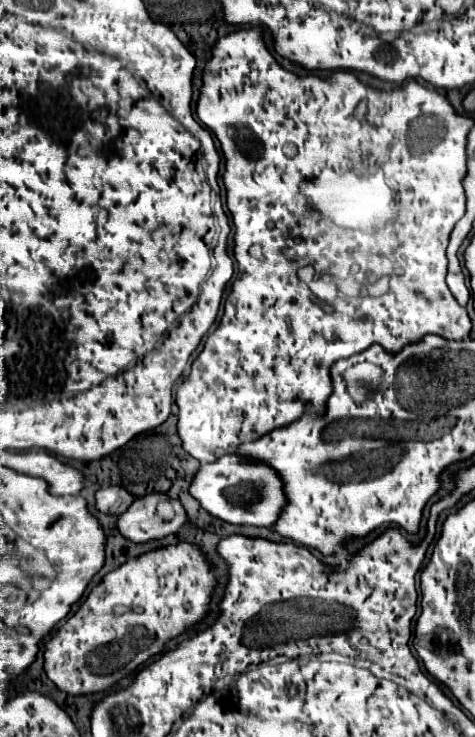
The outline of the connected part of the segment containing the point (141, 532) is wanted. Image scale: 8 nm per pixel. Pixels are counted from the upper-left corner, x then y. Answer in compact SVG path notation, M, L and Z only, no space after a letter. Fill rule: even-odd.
M148 494L132 502L118 518L116 528L126 540L140 544L176 534L184 522L186 512L178 500L170 500L164 494Z

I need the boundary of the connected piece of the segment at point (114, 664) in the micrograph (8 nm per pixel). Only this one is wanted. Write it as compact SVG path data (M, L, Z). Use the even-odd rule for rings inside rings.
M174 544L154 552L146 552L138 558L126 560L120 568L108 572L98 586L94 586L88 598L80 604L74 616L70 616L44 644L44 672L66 694L94 694L110 688L122 676L132 674L146 660L160 654L164 644L182 634L188 626L200 622L206 616L210 594L216 586L214 574L208 562L202 558L198 546Z

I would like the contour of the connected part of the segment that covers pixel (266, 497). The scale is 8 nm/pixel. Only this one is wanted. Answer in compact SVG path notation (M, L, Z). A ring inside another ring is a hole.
M226 454L212 464L204 464L194 474L188 494L200 502L200 506L228 524L252 524L272 526L286 502L282 482L274 470L264 464L244 460L236 454Z

